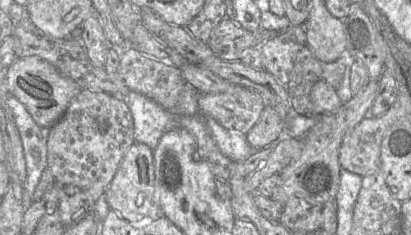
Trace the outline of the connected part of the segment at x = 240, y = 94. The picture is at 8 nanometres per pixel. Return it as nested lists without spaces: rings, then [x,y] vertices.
[[[235,86],[225,93],[199,94],[202,117],[211,117],[226,129],[247,134],[258,122],[265,104],[253,90]]]

